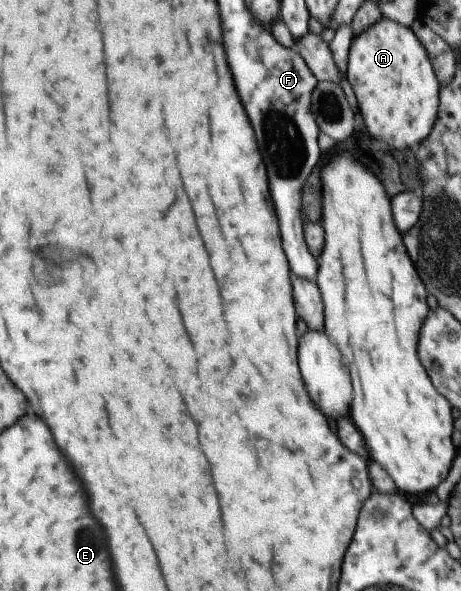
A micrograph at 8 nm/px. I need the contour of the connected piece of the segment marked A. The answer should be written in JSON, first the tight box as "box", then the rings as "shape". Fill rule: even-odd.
{"box":[346,17,440,151],"shape":[[[381,17],[367,29],[352,36],[346,61],[346,80],[356,97],[357,109],[362,115],[366,130],[373,137],[383,139],[389,147],[407,147],[407,150],[411,151],[411,145],[419,143],[431,131],[438,108],[440,85],[423,44],[410,27]]]}

